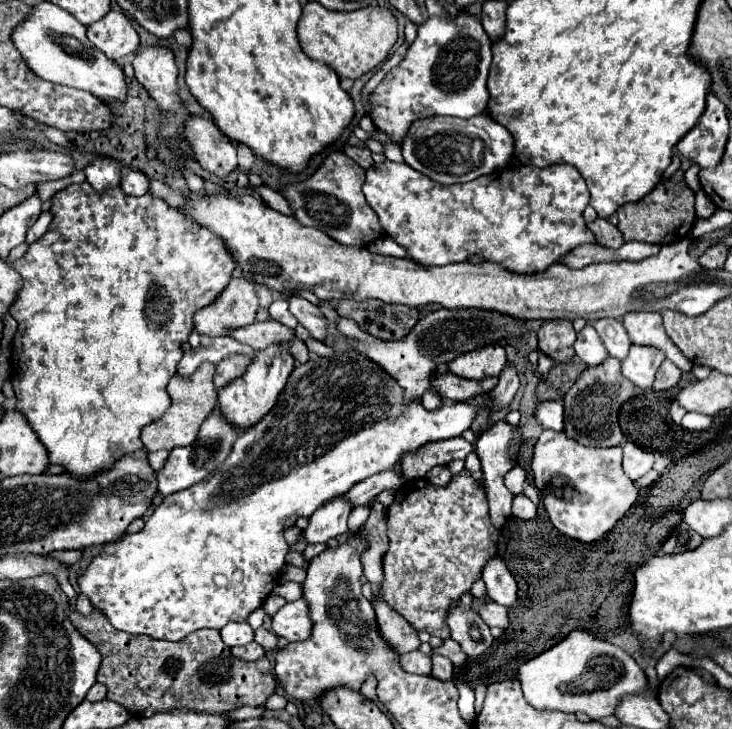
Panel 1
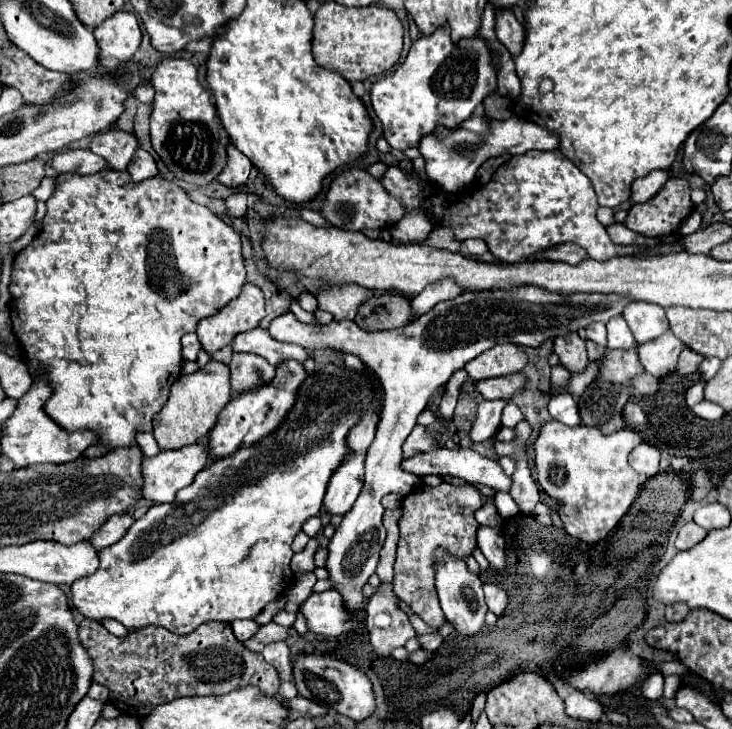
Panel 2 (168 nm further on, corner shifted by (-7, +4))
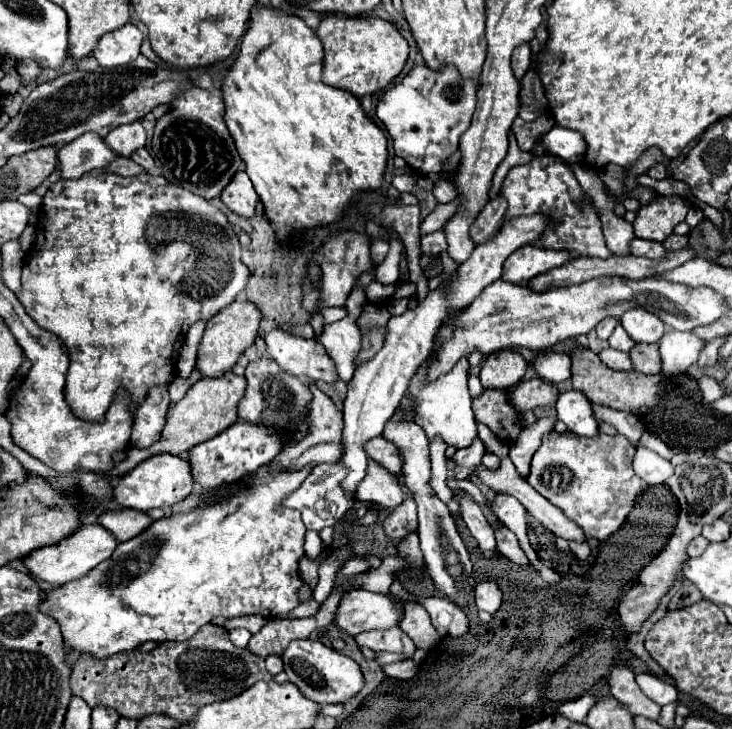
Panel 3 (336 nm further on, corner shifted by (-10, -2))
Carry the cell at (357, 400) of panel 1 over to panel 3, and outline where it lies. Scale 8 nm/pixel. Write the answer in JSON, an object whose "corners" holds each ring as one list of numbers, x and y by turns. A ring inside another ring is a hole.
{"corners":[[262,466,248,476,250,488,228,492,228,486,220,486,218,490,222,492,218,492,218,498,204,502,188,514,154,522,136,538,122,542,114,554,90,570,86,578,50,590,42,598,40,610,60,624,64,650,108,658,118,652,136,650,148,640,188,640,214,616,236,618,258,614,264,618,290,618,292,610,300,604,298,588,304,586,298,574,298,560,304,556,302,544,306,528,300,514,282,508,280,502,302,484,310,470,312,468,302,468,300,472,274,474]]}

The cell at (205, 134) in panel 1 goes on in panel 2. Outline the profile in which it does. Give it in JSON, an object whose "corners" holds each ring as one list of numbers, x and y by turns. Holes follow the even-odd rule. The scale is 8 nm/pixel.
{"corners":[[227,144,227,162,217,180,225,186,243,186,247,184,249,170,251,170,251,160,243,152,239,152,233,144]]}

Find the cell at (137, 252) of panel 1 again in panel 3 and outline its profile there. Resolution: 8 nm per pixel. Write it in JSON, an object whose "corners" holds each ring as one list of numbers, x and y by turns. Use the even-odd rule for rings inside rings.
{"corners":[[100,168,100,170,96,170,96,172,94,172,94,170,92,170,92,172,86,172,86,174,82,174,82,176,80,176,80,178,78,178,78,180,58,180,58,182,56,182,56,184,52,184,52,186,50,186,50,188,48,188,48,192,46,192,46,194,44,194,44,202,42,202,42,208,40,208,40,214,38,214,38,220,40,220,40,222,38,222,38,228,36,228,36,242,34,242,34,248,32,248,32,250,28,250,28,254,26,254,26,258,24,258,24,268,22,268,22,292,20,292,20,294,18,294,18,300,20,300,20,302,22,302,22,306,24,306,24,310,26,310,26,314,28,314,28,316,30,316,30,318,32,318,32,320,34,320,34,322,36,322,36,324,38,324,38,326,40,326,40,328,44,328,44,330,48,330,48,332,52,332,52,334,56,334,56,336,58,336,58,338,60,338,60,340,64,340,64,346,66,346,66,350,68,350,68,354,70,354,70,362,72,362,72,364,70,364,70,370,68,370,68,376,66,376,66,400,68,400,68,404,70,404,70,408,72,408,72,412,74,412,74,414,76,414,76,416,78,416,78,418,82,418,82,420,88,420,88,418,90,418,90,420,94,420,94,422,100,422,100,420,102,420,102,418,104,418,104,414,106,414,106,410,108,410,108,406,110,406,110,404,112,404,112,400,114,400,114,392,116,392,116,390,118,390,118,388,120,388,120,386,124,386,124,388,126,388,126,390,130,390,130,394,132,394,132,400,134,400,134,406,132,406,132,410,136,410,136,408,138,408,138,406,140,406,140,402,142,402,142,400,144,400,144,398,146,398,146,394,148,394,148,390,150,390,150,388,152,388,152,386,156,386,156,384,166,384,166,382,170,382,170,380,172,380,172,378,174,378,174,370,176,370,176,360,178,360,178,352,180,352,180,348,182,348,182,340,184,340,184,338,186,338,186,332,188,332,188,328,190,328,190,326,192,326,192,324,194,324,194,322,198,322,198,320,202,320,202,318,206,318,206,320,208,320,208,318,212,318,212,316,214,316,214,314,218,314,218,312,220,312,220,310,222,310,222,308,226,308,226,306,228,306,228,304,232,304,232,302,234,302,234,298,236,298,236,294,238,294,238,292,242,292,242,290,244,290,244,286,246,286,246,282,248,282,248,276,250,276,250,274,248,274,248,268,246,268,246,266,244,266,244,264,242,264,242,262,240,262,240,254,236,254,236,256,232,256,232,258,234,258,234,260,232,260,232,262,230,262,230,236,236,236,236,232,234,232,234,230,232,230,232,224,230,224,230,222,228,222,228,220,226,220,226,216,224,216,224,214,222,214,222,212,220,212,220,210,216,210,216,208,214,208,214,206,212,206,212,204,210,204,210,202,208,202,208,200,206,200,206,198,202,198,202,196,198,196,198,194,192,194,192,192,190,192,190,190,184,190,184,188,180,188,180,186,174,186,174,184,170,184,170,182,168,182,168,180,166,180,166,178,164,178,164,176,152,176,152,174,140,174,140,176,134,176,134,178,124,178,124,176,118,176,118,174,110,174,110,172,108,172,108,170,104,170,104,168],[94,190,106,190,106,196,104,196,104,200,134,200,134,202,136,202,136,204,138,204,138,206,134,206,134,208,136,208,136,210,92,210,92,208,94,208],[116,240,123,240,123,244,132,244,132,242,134,242,134,264,132,264,132,272,130,272,130,276,126,276,126,274,125,274,125,280,124,280,124,278,122,278,122,276,118,276,118,274,114,274,114,272,112,272,112,266,110,266,110,254,112,254,112,250,114,250,114,248,116,248]]}

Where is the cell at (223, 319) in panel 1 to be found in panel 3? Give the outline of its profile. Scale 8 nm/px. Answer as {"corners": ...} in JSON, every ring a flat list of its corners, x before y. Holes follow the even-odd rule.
{"corners":[[244,300,232,302,230,306,220,310,214,318,210,318,206,324,206,330,202,334,198,354,196,354,194,368,200,372,200,376,202,378,220,378,224,372,232,370,232,366,238,362,238,358,244,354,244,350,254,344,254,338,258,334,258,326,260,326,260,318,262,318,260,310,254,308,252,302,244,302]]}

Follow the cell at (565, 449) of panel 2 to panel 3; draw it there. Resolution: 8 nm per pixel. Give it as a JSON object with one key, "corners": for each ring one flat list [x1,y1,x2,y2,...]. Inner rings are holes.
{"corners":[[548,432,532,458,526,482,574,520,588,538,606,540,624,524,642,492,642,480,632,470,634,452,636,448,622,434,582,438,574,432]]}

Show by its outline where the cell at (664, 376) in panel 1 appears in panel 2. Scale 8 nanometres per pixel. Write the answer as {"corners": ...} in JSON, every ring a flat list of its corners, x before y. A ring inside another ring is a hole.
{"corners":[[685,348,679,356,679,362,677,362,677,374,681,376,687,376,687,374,693,374,697,368,699,368,699,362,703,358,699,358,699,354,695,354,693,350]]}

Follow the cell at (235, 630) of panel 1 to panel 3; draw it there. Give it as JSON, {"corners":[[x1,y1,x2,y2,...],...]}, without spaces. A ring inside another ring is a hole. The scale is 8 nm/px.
{"corners":[[236,628,236,630,230,630,230,632,228,632,228,636,230,636,230,642,232,642,234,646,238,646,238,648,246,648,248,640,252,638,252,634,250,634,246,628]]}

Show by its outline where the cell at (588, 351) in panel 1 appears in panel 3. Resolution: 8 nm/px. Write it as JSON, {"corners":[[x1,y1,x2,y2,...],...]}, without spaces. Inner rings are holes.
{"corners":[[604,318,604,320,596,326,598,338,600,338,600,340,608,340,608,338,610,338,610,334,614,332,616,324,618,324,618,318]]}

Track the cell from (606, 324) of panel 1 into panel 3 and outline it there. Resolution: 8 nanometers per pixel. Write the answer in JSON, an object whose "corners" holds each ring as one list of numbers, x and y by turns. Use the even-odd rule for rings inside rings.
{"corners":[[618,324,616,326,616,330,612,332,612,336,608,338,608,342,610,342,610,348,616,348,616,350,622,350,622,352,630,352,632,350,632,346,636,344,628,334,626,334,626,330]]}

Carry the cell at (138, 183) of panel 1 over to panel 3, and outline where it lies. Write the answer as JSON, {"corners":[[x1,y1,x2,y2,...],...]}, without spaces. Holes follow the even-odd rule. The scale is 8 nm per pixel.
{"corners":[[142,148,142,150,136,150,132,156,130,156,134,162,138,162,144,170,152,170,154,168,154,160,152,160,152,156,148,154,148,150,146,148]]}

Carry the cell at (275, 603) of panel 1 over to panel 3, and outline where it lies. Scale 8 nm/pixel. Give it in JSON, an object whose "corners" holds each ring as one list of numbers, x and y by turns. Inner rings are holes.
{"corners":[[240,616,240,618,232,618,232,620,226,620,224,628,232,630,232,628,246,628,250,630,252,634,256,634,268,620,262,618,262,616]]}

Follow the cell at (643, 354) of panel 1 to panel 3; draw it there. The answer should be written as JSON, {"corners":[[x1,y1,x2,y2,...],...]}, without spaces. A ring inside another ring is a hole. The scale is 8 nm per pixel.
{"corners":[[670,330,660,340,662,374,664,376,684,374,688,366,698,360,702,348,704,348,704,342,696,334]]}

